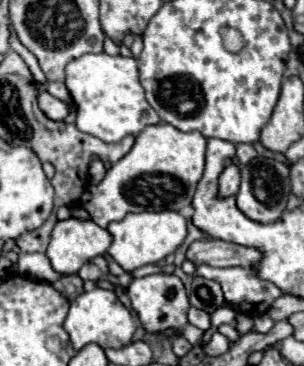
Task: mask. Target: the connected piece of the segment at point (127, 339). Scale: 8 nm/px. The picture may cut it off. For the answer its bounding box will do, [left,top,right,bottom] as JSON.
[64,288,136,350]

